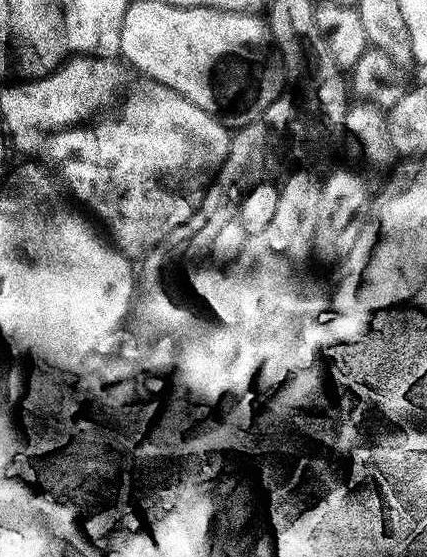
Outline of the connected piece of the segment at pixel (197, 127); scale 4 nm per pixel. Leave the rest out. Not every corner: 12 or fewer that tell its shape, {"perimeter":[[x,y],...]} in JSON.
{"perimeter":[[161,83],[40,162],[140,260],[195,213],[230,128]]}

